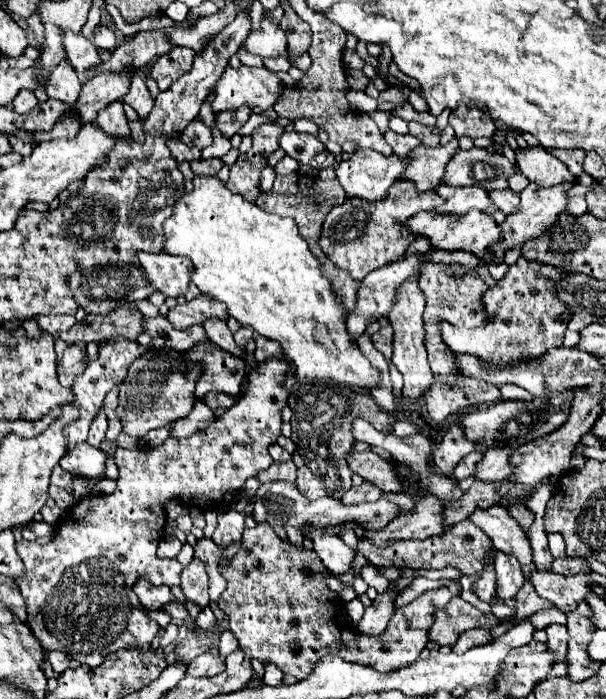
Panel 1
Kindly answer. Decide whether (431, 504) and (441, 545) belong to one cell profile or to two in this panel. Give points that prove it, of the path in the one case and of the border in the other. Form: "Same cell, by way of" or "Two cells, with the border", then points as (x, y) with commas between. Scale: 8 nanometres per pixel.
Two cells, with the border (385, 545), (387, 545), (388, 541), (399, 541), (402, 539), (424, 540), (431, 538), (431, 536), (440, 536), (448, 529), (449, 525)

